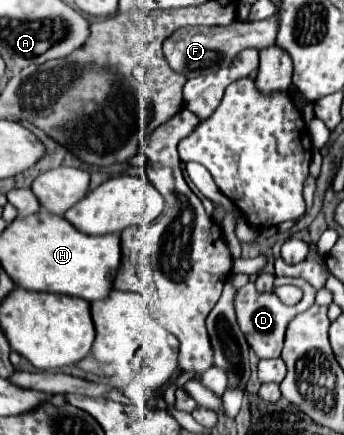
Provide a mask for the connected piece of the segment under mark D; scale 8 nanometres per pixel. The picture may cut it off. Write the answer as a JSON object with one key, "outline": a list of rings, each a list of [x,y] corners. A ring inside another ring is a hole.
{"outline":[[[275,278],[275,286],[281,286],[281,284],[295,284],[295,286],[299,286],[303,290],[303,298],[295,306],[287,306],[273,292],[259,294],[255,290],[255,284],[253,282],[245,284],[237,292],[237,296],[235,296],[235,312],[237,312],[239,326],[241,326],[243,334],[247,336],[247,342],[253,346],[253,350],[255,350],[255,354],[259,358],[277,358],[281,354],[281,348],[283,348],[283,336],[285,336],[287,322],[291,318],[295,318],[295,314],[305,312],[315,302],[317,290],[309,282],[305,282],[303,278]]]}

